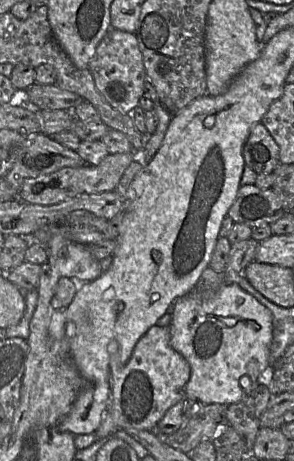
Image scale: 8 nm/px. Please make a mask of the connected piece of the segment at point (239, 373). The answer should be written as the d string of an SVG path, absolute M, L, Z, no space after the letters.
M224 283L209 299L197 297L194 292L195 290L176 299L167 310L172 316L171 347L182 355L190 366L190 379L183 390L183 395L201 404L237 403L258 385L258 377L270 365L272 313L236 284Z

